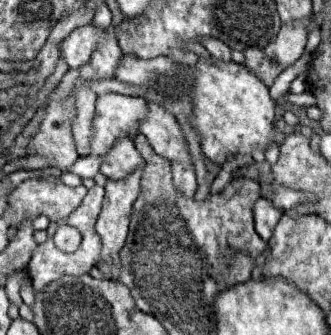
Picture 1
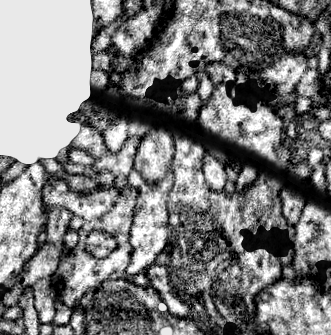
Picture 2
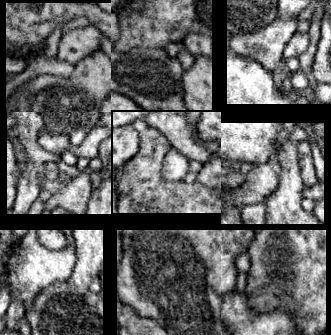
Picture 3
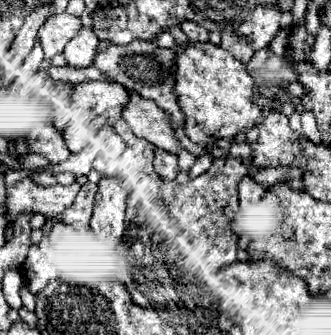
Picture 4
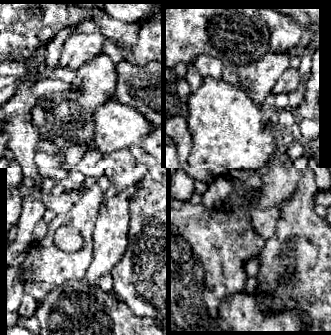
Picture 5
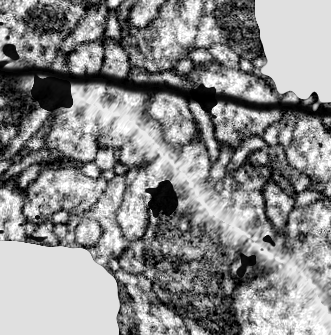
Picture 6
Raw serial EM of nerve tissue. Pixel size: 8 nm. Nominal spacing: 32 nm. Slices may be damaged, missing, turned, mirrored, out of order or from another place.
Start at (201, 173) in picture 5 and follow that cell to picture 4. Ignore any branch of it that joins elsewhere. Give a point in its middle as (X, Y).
(147, 120)

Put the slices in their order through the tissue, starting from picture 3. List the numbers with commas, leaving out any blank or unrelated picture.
3, 5, 2, 4, 1, 6

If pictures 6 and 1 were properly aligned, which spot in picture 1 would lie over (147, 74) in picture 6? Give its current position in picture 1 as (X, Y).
(137, 59)

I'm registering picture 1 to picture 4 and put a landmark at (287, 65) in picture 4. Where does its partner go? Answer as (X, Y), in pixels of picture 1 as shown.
(310, 89)

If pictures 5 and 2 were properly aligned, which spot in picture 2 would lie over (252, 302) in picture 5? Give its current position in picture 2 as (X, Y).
(290, 294)

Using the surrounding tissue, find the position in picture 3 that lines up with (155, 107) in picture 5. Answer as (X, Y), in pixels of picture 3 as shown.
(142, 91)

